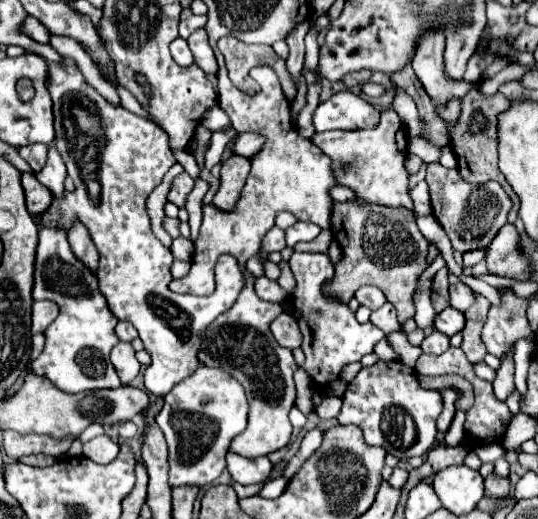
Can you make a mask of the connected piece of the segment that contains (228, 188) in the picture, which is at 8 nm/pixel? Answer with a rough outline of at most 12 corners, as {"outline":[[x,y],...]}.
{"outline":[[246,156],[222,162],[212,204],[232,210],[250,172]]}

